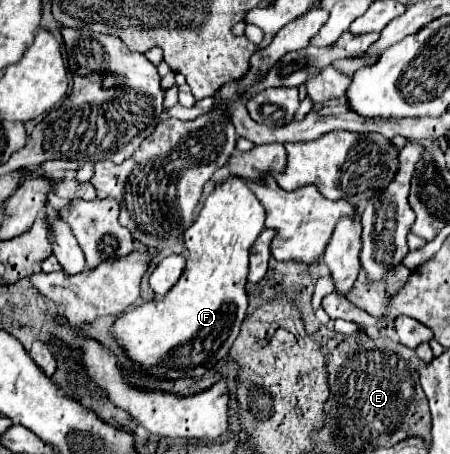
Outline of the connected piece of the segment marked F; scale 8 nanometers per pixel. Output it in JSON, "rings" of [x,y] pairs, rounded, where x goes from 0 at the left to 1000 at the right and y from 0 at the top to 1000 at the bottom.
{"rings":[[[511,383],[502,396],[476,405],[467,427],[453,441],[453,454],[436,480],[436,489],[413,507],[413,546],[418,573],[413,590],[391,621],[391,630],[360,656],[342,656],[284,683],[271,692],[253,714],[253,740],[276,762],[280,780],[316,802],[316,811],[333,828],[356,833],[409,833],[409,828],[449,828],[458,815],[476,811],[520,758],[533,714],[547,696],[551,678],[551,568],[556,568],[556,537],[569,533],[573,515],[587,507],[587,463],[582,445],[564,432],[551,405],[533,392]]]}

